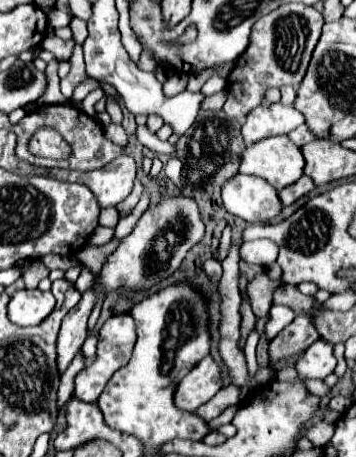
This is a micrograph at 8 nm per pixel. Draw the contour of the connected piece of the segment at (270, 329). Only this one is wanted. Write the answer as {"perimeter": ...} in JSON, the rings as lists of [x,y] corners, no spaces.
{"perimeter":[[[273,305],[271,313],[269,313],[269,319],[265,323],[265,337],[271,341],[287,323],[293,321],[293,317],[295,315],[291,313],[289,307],[285,307],[285,305]]]}

